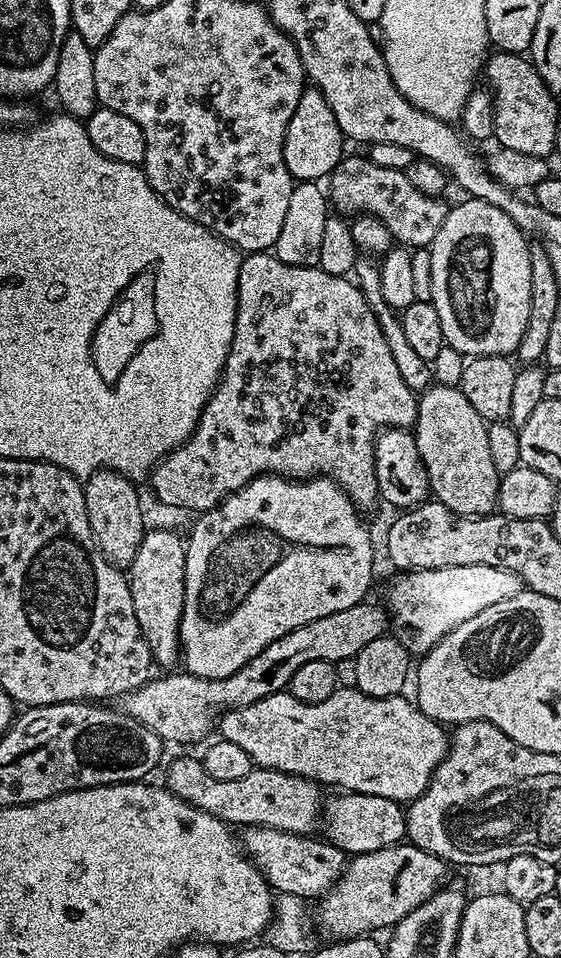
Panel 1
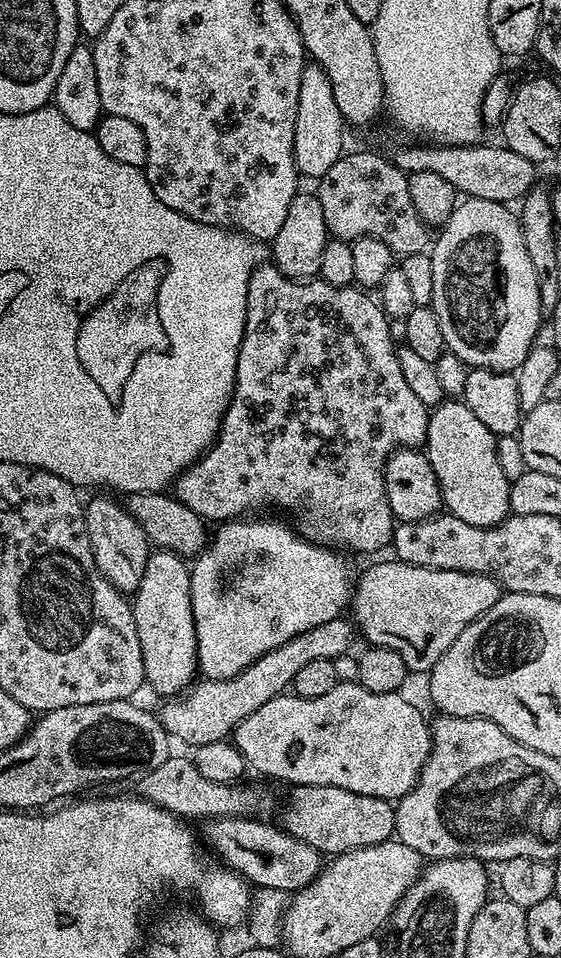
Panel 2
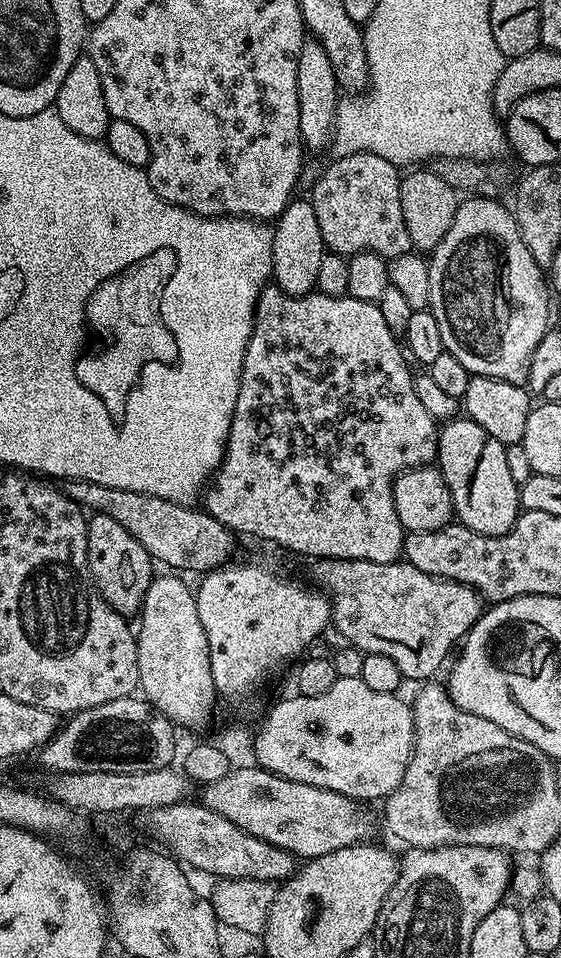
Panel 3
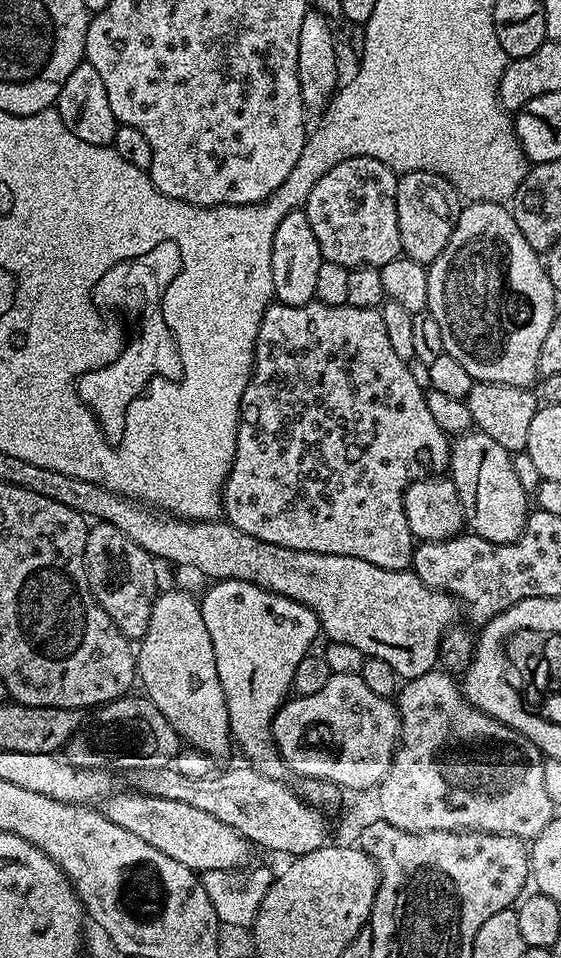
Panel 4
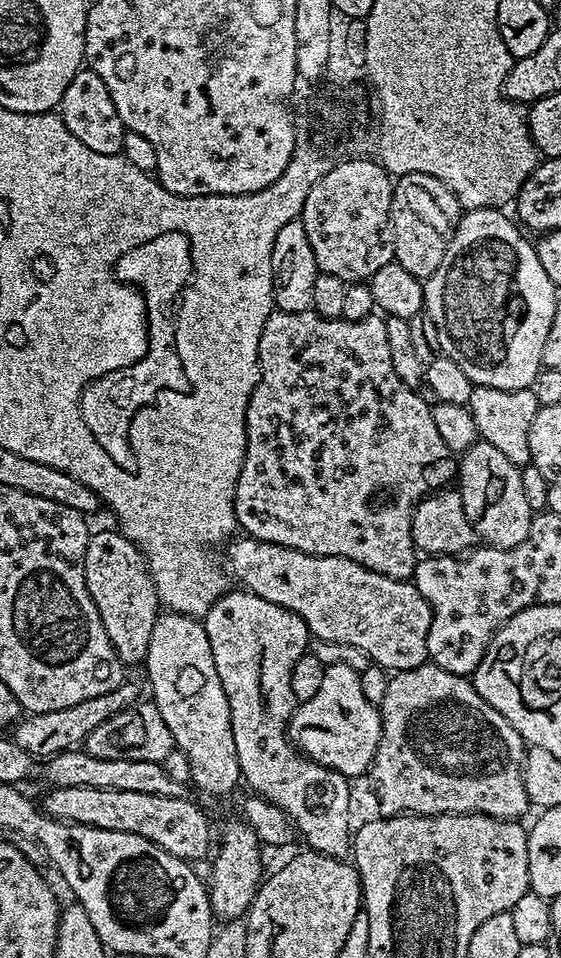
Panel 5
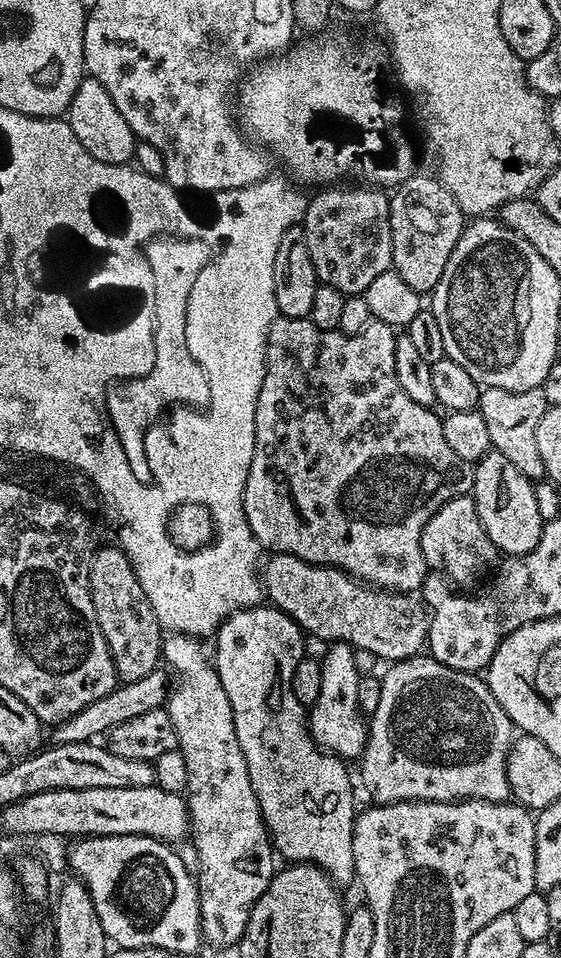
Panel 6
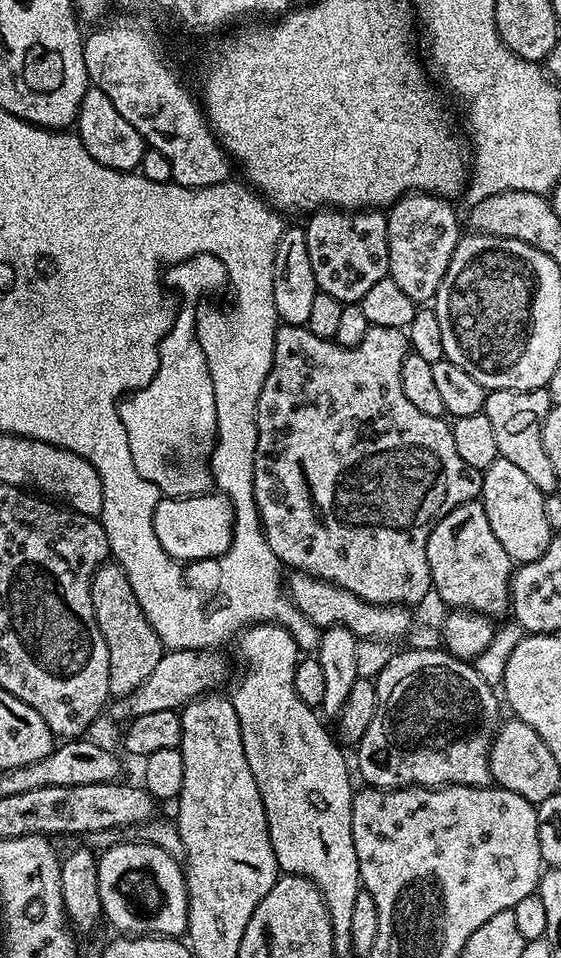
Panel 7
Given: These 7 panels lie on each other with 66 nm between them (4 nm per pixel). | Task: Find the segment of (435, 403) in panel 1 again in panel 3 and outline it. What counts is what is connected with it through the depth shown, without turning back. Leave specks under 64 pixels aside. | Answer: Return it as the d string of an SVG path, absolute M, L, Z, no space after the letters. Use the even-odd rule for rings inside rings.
M453 418L438 432L438 471L444 476L444 485L450 490L455 519L479 536L505 536L522 511L520 485L510 475L510 466L506 466L505 447L490 438L490 434L486 434L478 422L467 418Z

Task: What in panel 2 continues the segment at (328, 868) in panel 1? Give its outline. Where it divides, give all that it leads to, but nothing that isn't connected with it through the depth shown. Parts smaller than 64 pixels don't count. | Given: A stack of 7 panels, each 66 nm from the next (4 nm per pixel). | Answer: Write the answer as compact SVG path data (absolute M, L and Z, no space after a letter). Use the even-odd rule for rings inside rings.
M239 816L221 820L204 820L202 824L204 826L203 843L215 853L219 863L223 864L225 868L231 868L232 871L240 873L249 885L256 888L273 888L295 894L310 882L314 882L314 878L320 873L322 867L322 853L314 850L314 846L294 838L290 833L285 832L283 827L276 825L275 828L274 825L263 824L262 821L263 819L260 818L241 818Z

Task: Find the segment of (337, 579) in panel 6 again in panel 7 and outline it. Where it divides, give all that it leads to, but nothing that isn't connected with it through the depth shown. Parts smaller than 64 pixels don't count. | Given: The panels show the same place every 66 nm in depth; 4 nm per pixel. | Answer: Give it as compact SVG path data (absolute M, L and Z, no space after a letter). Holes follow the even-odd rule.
M292 572L289 577L286 580L288 599L292 600L294 606L321 630L333 628L340 624L343 628L350 629L360 640L382 640L385 642L393 642L392 640L406 635L408 631L408 635L413 631L414 623L412 624L412 616L408 613L411 611L407 607L398 604L371 604L354 594L350 594L350 590L342 590L325 580L316 580L305 572Z

